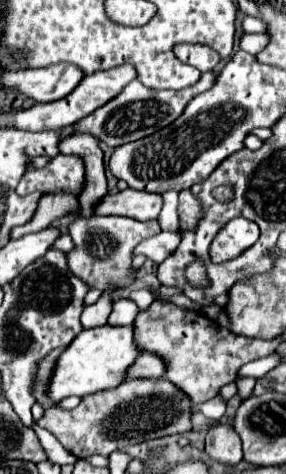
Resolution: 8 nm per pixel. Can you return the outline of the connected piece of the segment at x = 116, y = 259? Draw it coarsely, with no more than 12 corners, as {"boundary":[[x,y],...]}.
{"boundary":[[78,218],[70,224],[74,274],[118,290],[132,250],[160,232],[156,220]]}

